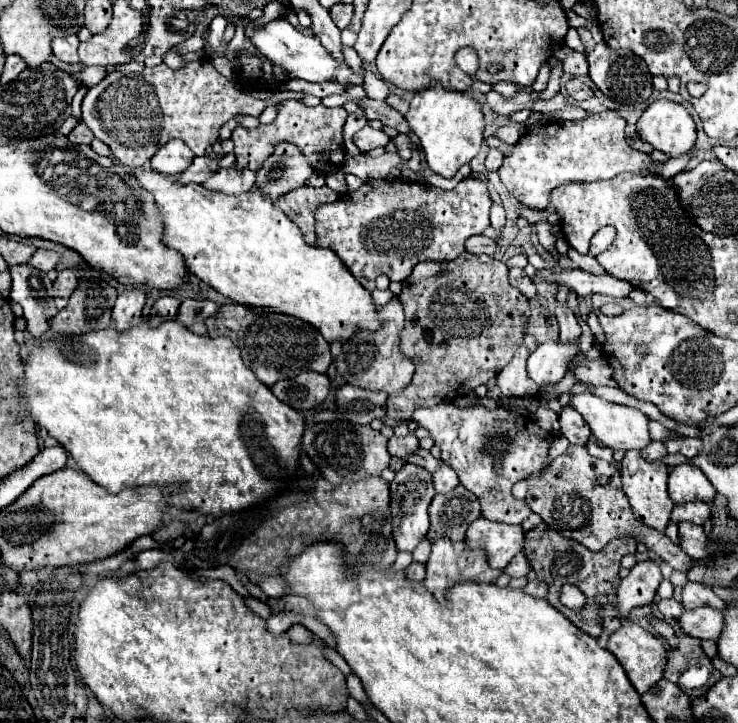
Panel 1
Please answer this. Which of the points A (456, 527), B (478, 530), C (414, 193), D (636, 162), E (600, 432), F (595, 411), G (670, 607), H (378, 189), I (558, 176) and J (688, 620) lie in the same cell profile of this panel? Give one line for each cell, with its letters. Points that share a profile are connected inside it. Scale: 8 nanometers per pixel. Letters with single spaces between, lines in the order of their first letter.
A
B
C H
D I
E F
G
J

